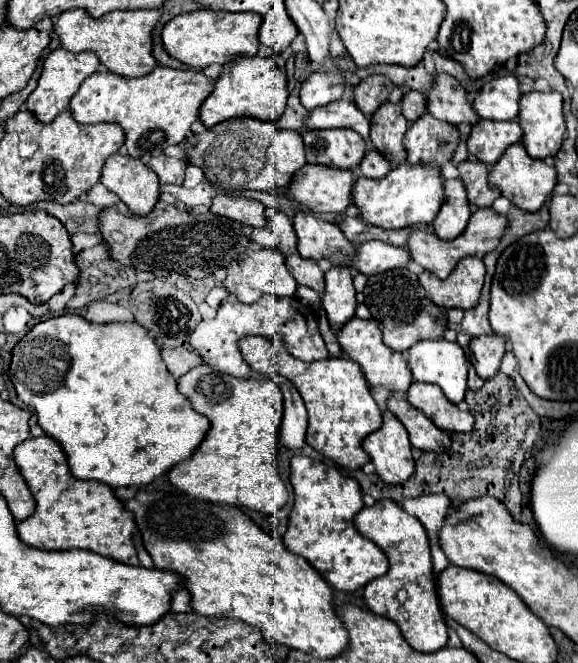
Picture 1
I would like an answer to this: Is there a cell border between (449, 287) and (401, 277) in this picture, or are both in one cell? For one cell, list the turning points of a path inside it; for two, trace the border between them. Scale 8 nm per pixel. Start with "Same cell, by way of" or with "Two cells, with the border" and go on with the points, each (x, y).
Two cells, with the border (418, 276), (420, 284), (424, 287), (426, 296), (434, 304), (437, 304), (438, 306), (447, 309)

